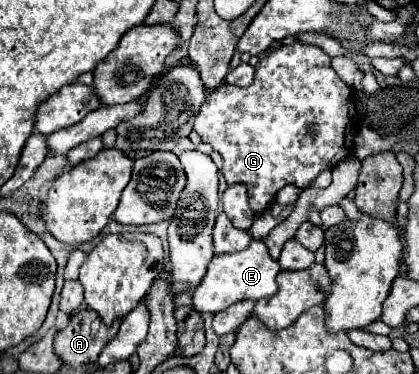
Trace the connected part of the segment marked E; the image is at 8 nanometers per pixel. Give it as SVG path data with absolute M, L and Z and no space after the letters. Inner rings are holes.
M253 239L251 245L239 253L227 253L227 255L215 255L215 261L211 261L211 269L207 269L207 277L199 283L199 289L193 293L193 309L197 313L219 313L227 309L231 303L243 301L243 299L263 299L273 297L277 291L275 277L281 271L279 263L271 259L267 245L263 241Z

